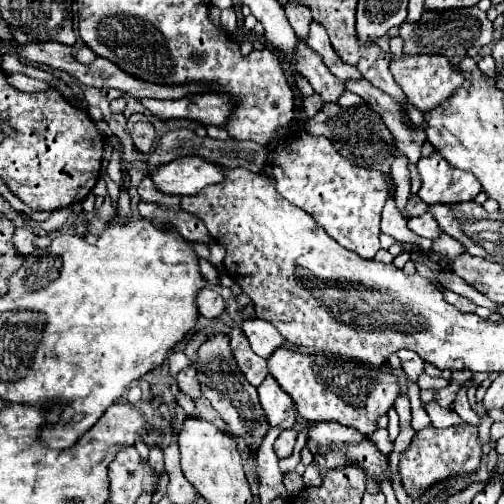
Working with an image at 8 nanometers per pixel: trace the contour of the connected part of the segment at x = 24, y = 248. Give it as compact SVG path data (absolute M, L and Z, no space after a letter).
M28 227L16 229L16 233L14 233L14 245L16 245L16 249L20 253L24 253L24 255L32 253L32 249L36 249L34 241L36 241L36 233L32 229L28 229Z

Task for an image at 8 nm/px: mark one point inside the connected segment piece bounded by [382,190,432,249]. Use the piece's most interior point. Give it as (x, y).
(392, 223)

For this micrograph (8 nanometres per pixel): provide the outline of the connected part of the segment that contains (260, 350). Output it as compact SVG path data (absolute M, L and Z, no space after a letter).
M246 319L242 323L242 331L250 339L252 351L256 355L264 357L264 359L268 359L274 349L278 349L278 347L284 345L284 339L280 337L280 333L276 331L276 327L270 321Z

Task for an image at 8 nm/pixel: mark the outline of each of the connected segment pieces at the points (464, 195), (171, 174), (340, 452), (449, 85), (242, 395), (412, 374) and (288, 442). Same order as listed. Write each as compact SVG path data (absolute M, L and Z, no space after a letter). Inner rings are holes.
M438 151L422 157L418 161L418 171L422 175L418 197L428 205L454 205L462 201L474 201L474 197L482 191L472 173L452 167Z
M180 157L166 165L148 171L156 189L164 195L196 195L200 189L212 183L224 181L222 169L216 163L208 163L200 157Z
M310 423L306 447L314 455L314 463L322 469L340 469L340 467L356 461L356 465L360 465L360 469L366 469L368 477L372 477L378 485L386 479L392 481L388 455L380 453L378 447L366 435L362 435L360 431L350 429L346 425L340 425L340 423Z
M408 55L408 57L400 57L400 59L392 59L390 73L392 73L394 81L402 87L408 101L412 105L416 105L420 111L428 111L428 109L440 105L440 101L448 99L464 83L464 75L460 71L456 71L452 67L452 63L442 55Z
M212 333L200 349L198 349L198 359L196 359L196 371L198 371L198 381L202 387L202 395L212 403L214 409L222 415L222 419L228 423L228 431L234 435L240 447L248 447L250 443L260 445L264 435L268 433L268 423L264 417L264 411L258 401L256 387L250 385L240 371L226 333Z
M400 349L400 351L398 351L398 357L400 357L402 369L404 369L404 373L408 375L408 379L410 379L410 381L416 381L418 375L424 371L424 361L420 361L420 355L416 355L416 353L412 353L412 351Z
M290 429L290 431L282 431L274 443L274 453L278 455L278 459L286 459L292 455L292 449L296 445L296 431Z

